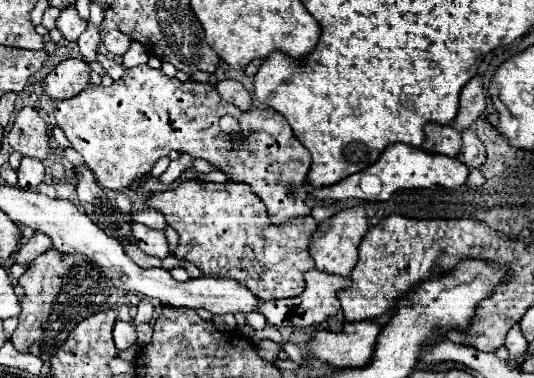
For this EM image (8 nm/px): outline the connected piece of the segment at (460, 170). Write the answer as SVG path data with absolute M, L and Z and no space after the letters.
M392 144L388 146L376 164L368 166L366 170L352 174L344 178L342 182L336 182L334 186L324 188L322 192L312 190L312 186L306 186L306 190L316 198L360 198L364 202L386 201L396 190L410 190L410 188L430 188L430 186L442 186L442 188L458 188L466 182L468 168L458 162L456 158L440 156L440 154L428 154L420 148L408 146L408 144Z

